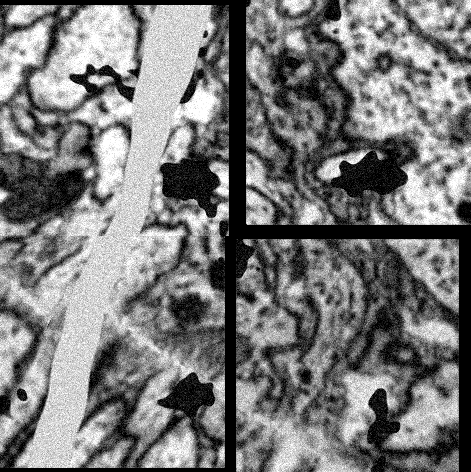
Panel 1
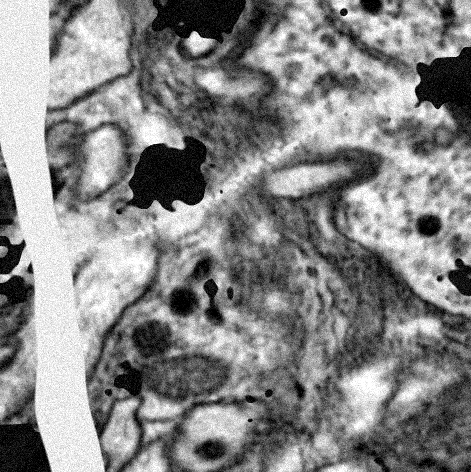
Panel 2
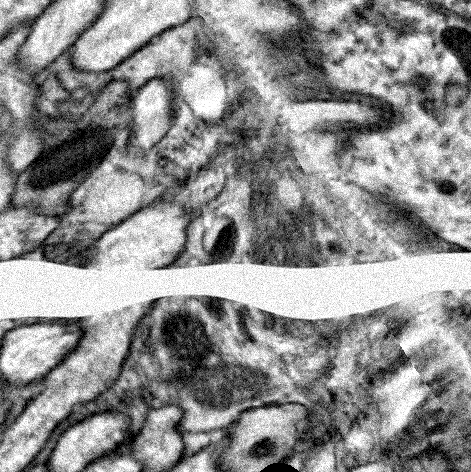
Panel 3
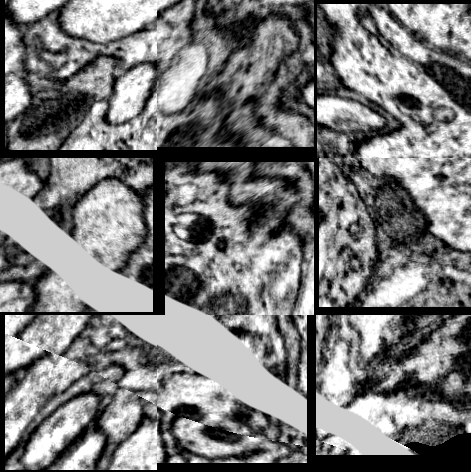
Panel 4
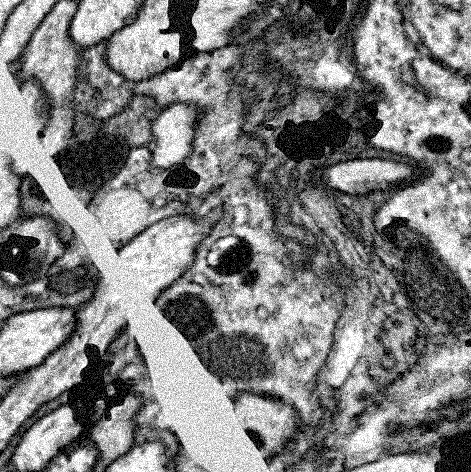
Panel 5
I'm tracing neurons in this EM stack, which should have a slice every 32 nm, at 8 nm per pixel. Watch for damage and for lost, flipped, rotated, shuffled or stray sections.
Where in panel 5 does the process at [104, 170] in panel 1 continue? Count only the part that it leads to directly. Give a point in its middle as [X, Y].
[174, 132]

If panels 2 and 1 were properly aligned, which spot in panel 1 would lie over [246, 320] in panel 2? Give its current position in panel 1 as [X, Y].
[276, 305]

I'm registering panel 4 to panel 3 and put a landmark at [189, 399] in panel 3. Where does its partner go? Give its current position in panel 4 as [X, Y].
[132, 363]

